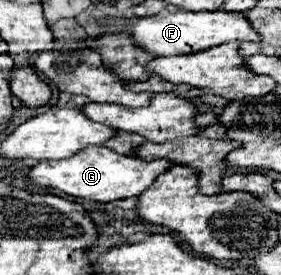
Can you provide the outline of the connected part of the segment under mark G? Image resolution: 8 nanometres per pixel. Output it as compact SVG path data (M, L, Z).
M87 147L79 153L75 153L69 159L61 161L41 161L39 165L29 169L29 183L35 187L49 187L59 189L65 195L91 199L99 203L109 203L115 199L127 199L137 197L143 193L157 175L171 169L175 163L167 159L155 159L155 161L143 161L139 157L127 157L119 155L107 147Z

